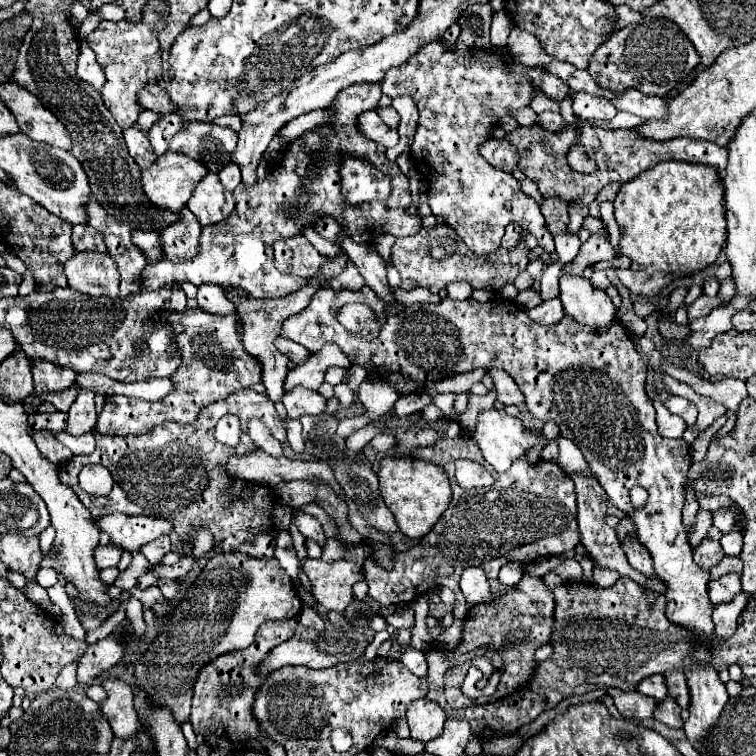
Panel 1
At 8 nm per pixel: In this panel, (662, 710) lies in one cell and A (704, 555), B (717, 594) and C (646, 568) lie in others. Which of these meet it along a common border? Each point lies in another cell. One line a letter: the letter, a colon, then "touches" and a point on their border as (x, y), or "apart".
A: apart
B: apart
C: apart

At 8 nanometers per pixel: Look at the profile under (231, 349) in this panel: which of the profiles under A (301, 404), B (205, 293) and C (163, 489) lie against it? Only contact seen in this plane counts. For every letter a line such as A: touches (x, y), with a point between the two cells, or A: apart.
A: apart
B: touches (215, 313)
C: touches (172, 421)

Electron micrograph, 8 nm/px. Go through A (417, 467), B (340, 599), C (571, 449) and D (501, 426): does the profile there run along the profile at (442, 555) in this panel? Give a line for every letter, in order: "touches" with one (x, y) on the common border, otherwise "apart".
A: touches (440, 515)
B: touches (363, 573)
C: touches (563, 468)
D: touches (479, 449)

